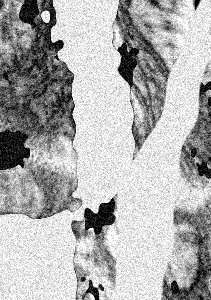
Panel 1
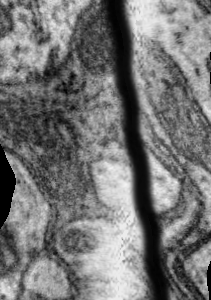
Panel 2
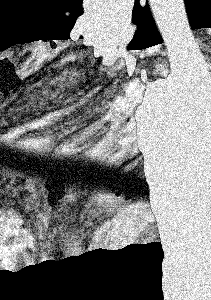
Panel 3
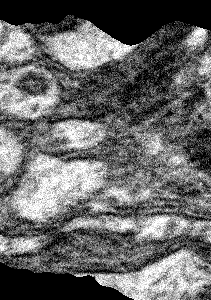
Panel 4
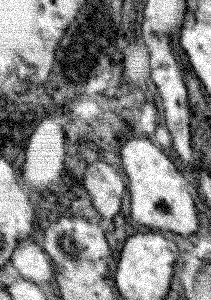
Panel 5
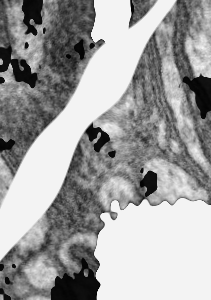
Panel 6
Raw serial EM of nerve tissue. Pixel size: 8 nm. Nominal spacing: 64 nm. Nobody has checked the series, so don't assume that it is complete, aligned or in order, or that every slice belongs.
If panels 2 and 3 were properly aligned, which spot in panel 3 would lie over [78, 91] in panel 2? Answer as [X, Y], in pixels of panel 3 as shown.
[20, 183]

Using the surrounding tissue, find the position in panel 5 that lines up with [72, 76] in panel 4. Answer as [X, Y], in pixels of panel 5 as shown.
[40, 209]

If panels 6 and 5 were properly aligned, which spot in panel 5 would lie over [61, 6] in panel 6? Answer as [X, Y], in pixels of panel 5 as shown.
[79, 24]

